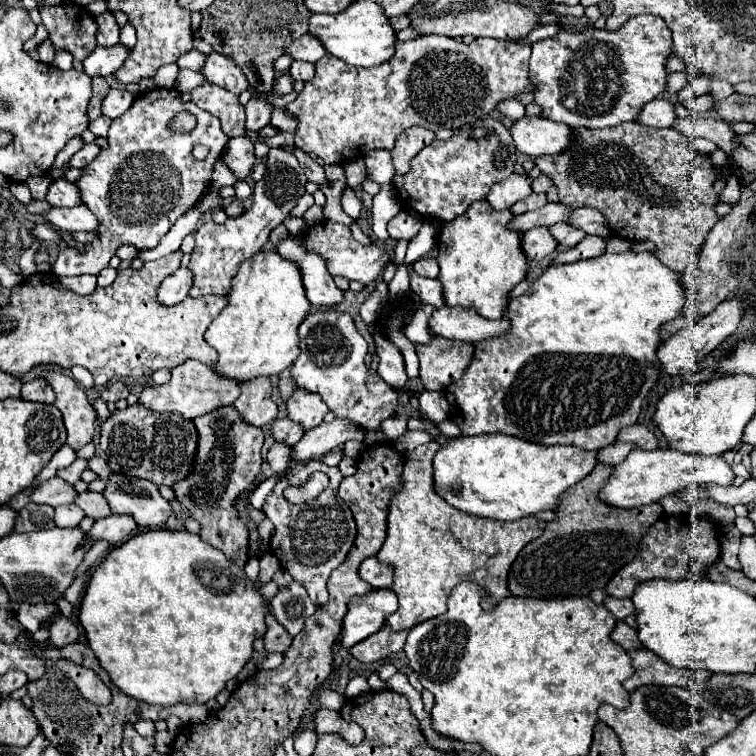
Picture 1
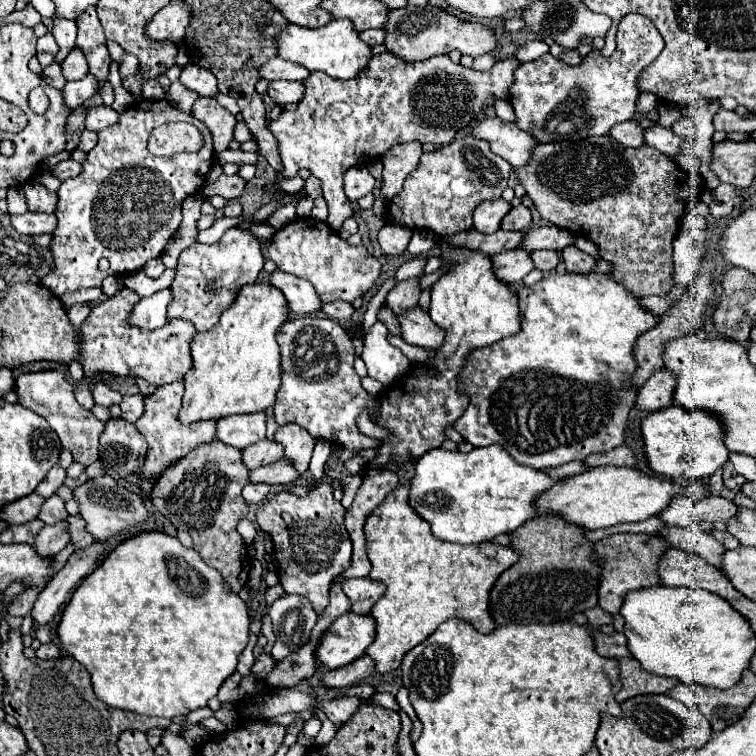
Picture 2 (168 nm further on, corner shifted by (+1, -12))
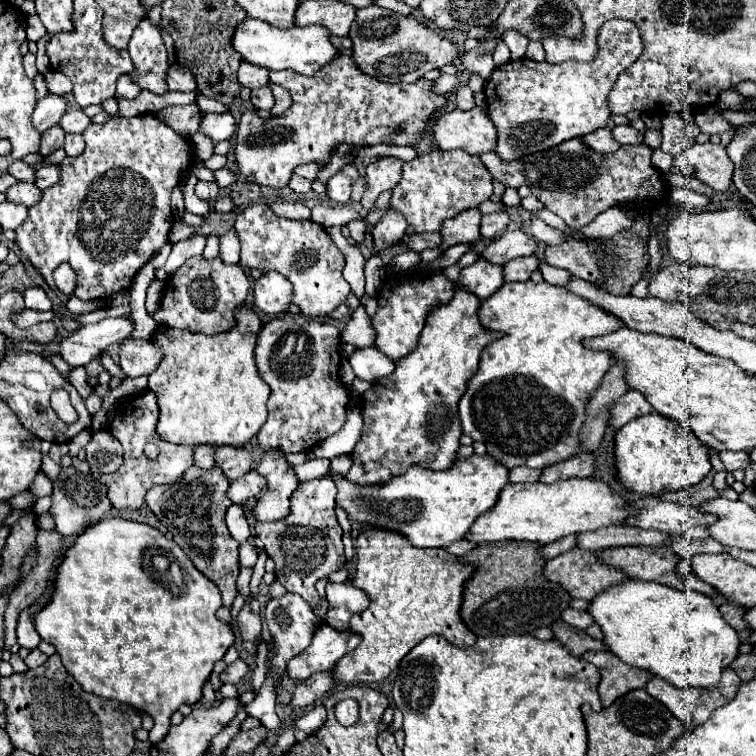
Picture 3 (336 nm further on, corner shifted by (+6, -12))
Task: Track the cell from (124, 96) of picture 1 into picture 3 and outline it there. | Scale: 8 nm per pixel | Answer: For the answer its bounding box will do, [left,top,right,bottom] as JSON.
[60,108,92,134]

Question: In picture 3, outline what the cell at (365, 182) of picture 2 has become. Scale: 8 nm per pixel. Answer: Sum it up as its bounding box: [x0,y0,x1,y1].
[326,164,360,204]

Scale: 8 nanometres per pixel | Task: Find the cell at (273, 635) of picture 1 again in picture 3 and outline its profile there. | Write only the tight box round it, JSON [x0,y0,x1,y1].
[220,660,248,684]

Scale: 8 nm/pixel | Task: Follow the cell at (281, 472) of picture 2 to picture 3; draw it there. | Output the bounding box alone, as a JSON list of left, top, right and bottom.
[228,472,264,504]

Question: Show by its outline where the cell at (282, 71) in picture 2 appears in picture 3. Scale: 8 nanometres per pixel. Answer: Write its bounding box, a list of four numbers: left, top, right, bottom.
[238,62,268,90]

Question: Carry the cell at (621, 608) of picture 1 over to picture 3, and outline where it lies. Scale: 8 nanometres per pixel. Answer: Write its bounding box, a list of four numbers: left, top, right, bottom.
[562,608,594,630]

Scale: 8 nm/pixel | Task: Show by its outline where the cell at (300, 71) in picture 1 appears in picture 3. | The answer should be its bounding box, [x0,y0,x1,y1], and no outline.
[250,86,276,110]

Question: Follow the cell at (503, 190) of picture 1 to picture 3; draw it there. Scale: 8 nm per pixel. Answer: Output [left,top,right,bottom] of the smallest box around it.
[440,208,482,248]

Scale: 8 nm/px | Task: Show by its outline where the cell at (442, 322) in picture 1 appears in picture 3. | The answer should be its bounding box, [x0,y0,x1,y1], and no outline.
[372,272,454,360]

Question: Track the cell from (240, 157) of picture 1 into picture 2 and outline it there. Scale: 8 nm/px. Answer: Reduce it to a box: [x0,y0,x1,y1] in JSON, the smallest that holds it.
[201,174,245,200]

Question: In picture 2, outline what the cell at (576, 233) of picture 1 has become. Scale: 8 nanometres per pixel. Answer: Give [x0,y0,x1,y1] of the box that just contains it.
[531,250,559,272]

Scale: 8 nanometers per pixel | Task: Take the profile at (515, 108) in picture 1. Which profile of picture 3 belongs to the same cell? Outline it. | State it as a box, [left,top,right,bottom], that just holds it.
[456,86,476,110]

